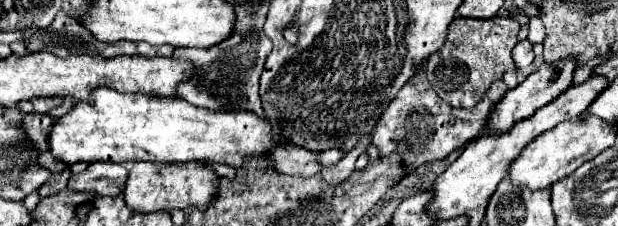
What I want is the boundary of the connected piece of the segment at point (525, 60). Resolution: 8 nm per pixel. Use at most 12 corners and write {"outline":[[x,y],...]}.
{"outline":[[528,39],[512,51],[516,69],[530,67],[534,61],[532,43]]}

